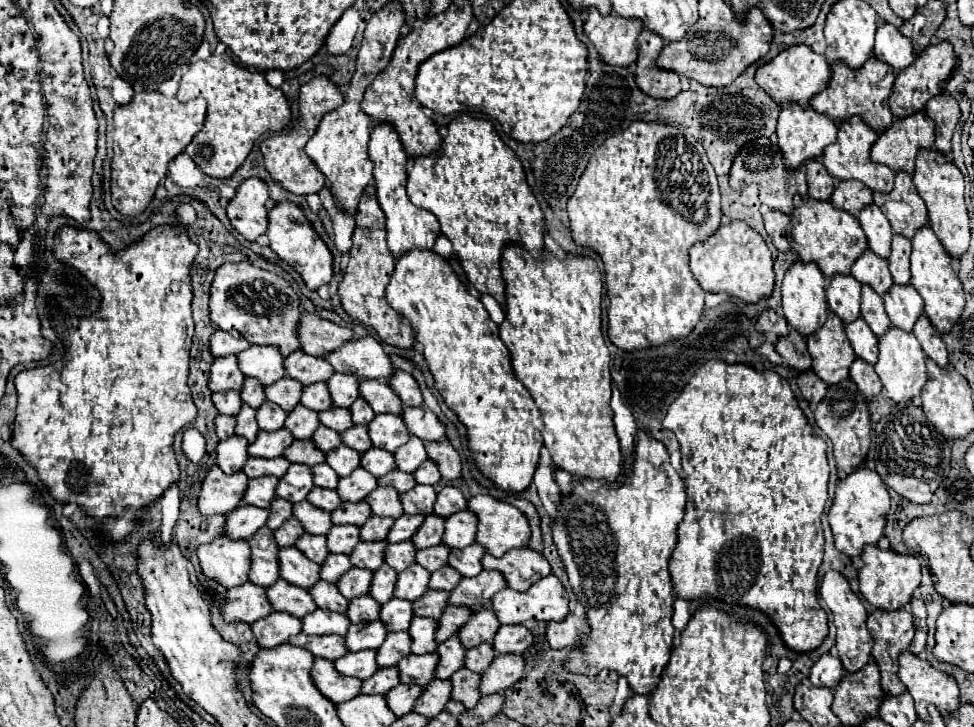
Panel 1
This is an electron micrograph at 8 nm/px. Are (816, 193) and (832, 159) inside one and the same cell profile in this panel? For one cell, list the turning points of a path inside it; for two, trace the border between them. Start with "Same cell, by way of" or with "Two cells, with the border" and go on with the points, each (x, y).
Two cells, with the border (820, 159), (822, 161), (822, 164), (824, 164), (824, 166), (826, 167), (828, 174), (837, 179), (838, 182)

